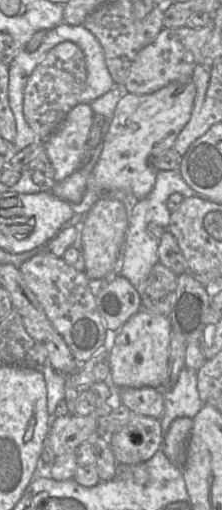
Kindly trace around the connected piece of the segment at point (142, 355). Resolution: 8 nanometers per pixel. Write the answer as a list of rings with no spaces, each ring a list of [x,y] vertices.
[[[141,308],[122,326],[115,338],[109,355],[111,384],[116,388],[144,386],[160,388],[167,381],[170,342],[169,316]]]

